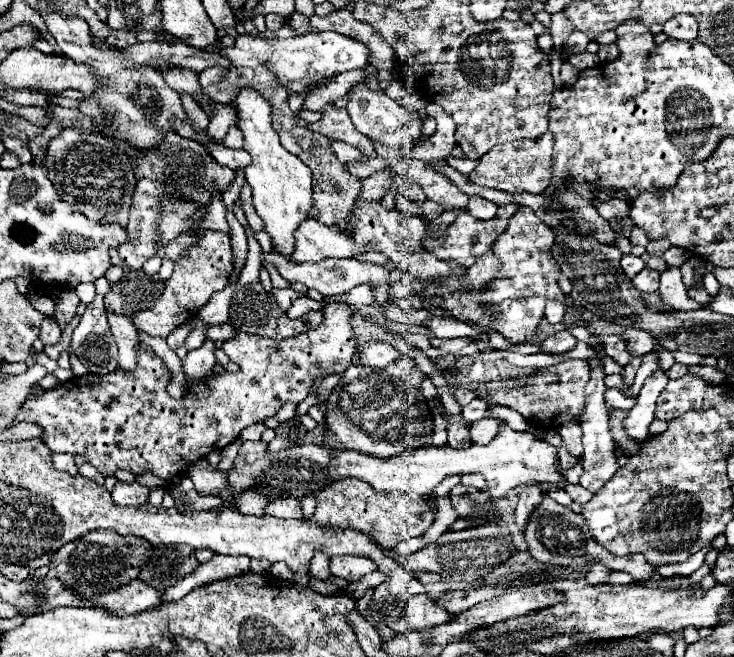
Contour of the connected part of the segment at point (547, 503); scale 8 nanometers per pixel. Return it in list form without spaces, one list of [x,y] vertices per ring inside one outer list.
[[[544,496],[544,500],[530,514],[526,528],[524,528],[524,538],[528,544],[528,552],[532,554],[534,560],[538,560],[542,564],[560,566],[570,572],[582,570],[592,564],[604,564],[610,570],[628,572],[634,580],[646,580],[654,574],[654,566],[648,566],[644,556],[640,556],[640,554],[628,554],[624,558],[618,558],[618,556],[612,556],[606,548],[600,548],[600,544],[596,544],[596,540],[592,540],[592,534],[588,530],[584,516],[572,512],[566,506],[560,506],[550,496]]]

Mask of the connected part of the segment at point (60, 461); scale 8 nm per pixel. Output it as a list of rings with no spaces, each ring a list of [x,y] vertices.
[[[52,452],[52,464],[56,470],[60,472],[68,472],[70,476],[76,476],[78,474],[78,466],[74,464],[74,458],[72,454],[60,454],[60,452]]]

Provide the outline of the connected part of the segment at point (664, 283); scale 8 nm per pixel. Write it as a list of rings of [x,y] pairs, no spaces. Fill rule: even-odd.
[[[666,268],[662,272],[658,292],[660,292],[660,302],[662,302],[664,310],[690,312],[690,310],[702,308],[702,304],[698,304],[696,300],[692,300],[688,296],[688,288],[684,286],[678,268]]]

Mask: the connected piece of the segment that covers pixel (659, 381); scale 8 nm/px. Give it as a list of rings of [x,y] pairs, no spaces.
[[[658,366],[658,370],[646,378],[638,398],[636,398],[636,406],[628,412],[626,420],[624,420],[624,428],[628,432],[628,436],[632,436],[634,440],[644,440],[648,434],[648,426],[654,420],[654,410],[656,410],[656,400],[660,396],[660,392],[666,388],[668,384],[668,374]]]

